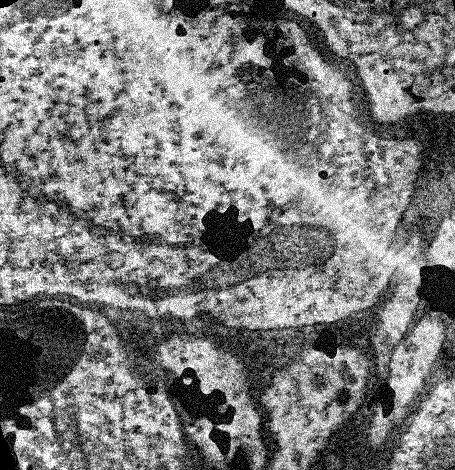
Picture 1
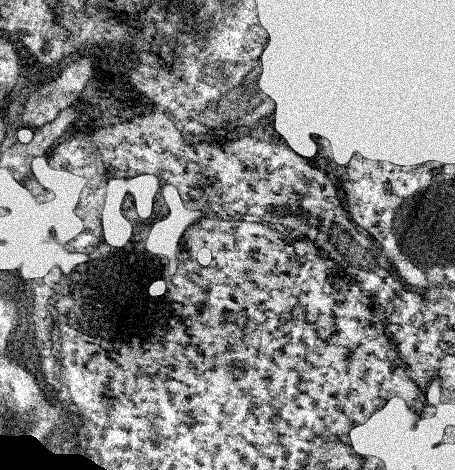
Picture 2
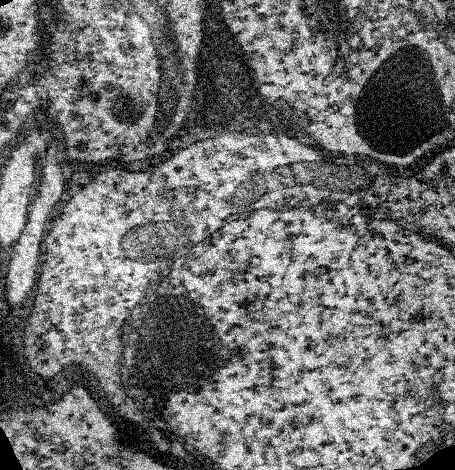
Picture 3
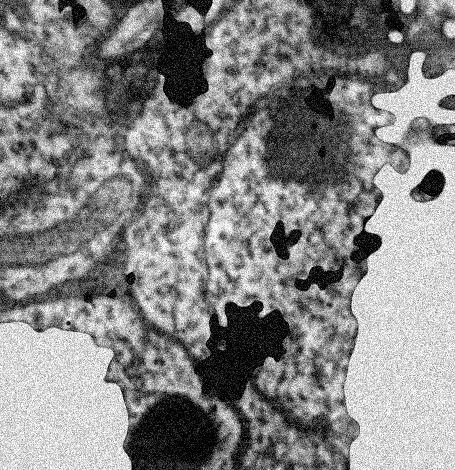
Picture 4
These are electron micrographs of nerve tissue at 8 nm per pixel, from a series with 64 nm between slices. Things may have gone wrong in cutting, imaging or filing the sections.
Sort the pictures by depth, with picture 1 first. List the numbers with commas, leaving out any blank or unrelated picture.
1, 3, 2, 4

